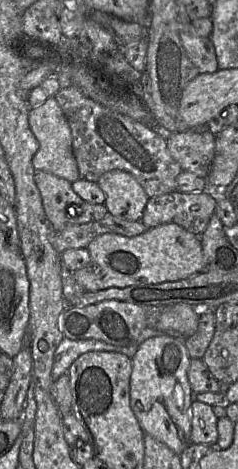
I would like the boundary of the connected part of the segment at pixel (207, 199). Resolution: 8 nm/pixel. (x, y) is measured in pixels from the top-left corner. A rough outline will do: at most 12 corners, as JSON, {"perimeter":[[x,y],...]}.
{"perimeter":[[214,189],[149,198],[141,222],[176,223],[200,237],[216,211]]}

